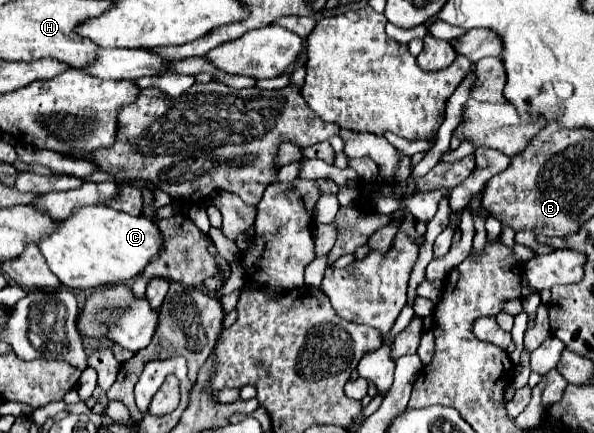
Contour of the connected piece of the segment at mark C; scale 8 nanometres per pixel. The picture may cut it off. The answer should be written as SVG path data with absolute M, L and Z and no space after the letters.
M107 205L83 207L75 211L71 217L59 221L59 229L39 243L39 249L45 255L49 269L61 279L61 283L67 289L97 289L99 285L115 285L119 281L131 281L145 271L145 267L161 253L163 247L165 237L153 219L147 219L145 215L131 217L129 213L109 209Z

